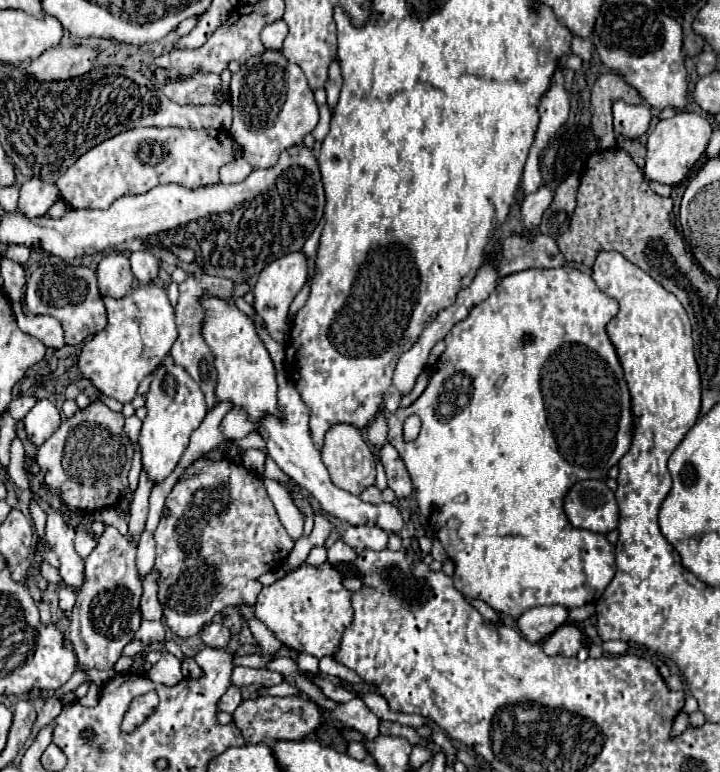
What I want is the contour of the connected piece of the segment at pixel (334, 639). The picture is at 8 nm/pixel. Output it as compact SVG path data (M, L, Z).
M327 561L319 567L303 563L283 579L261 589L255 603L255 615L289 649L315 655L317 659L325 655L333 657L339 651L345 629L353 621L353 591L343 587L343 577L345 575Z

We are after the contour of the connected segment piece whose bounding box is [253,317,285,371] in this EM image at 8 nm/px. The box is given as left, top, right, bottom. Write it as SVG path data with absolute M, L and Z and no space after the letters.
M253 317L253 321L257 323L257 333L259 333L261 341L265 343L265 349L269 351L269 355L271 355L271 359L273 359L275 369L277 369L277 371L281 371L281 369L283 369L283 355L285 355L283 345L281 345L281 343L275 343L275 341L273 341L273 339L267 335L265 325L261 323L261 319L259 319L259 317Z

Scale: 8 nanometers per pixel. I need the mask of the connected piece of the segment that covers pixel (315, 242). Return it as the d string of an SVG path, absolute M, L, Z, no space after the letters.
M321 226L316 227L313 233L311 234L311 237L309 237L309 239L307 239L307 241L305 242L302 248L302 252L305 254L307 258L316 255L319 245L319 239L321 236L321 231Z

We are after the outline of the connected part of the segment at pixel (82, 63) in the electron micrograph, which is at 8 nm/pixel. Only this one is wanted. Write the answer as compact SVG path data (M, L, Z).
M53 47L33 59L25 71L37 81L67 81L73 77L85 75L93 63L97 53L89 47Z

